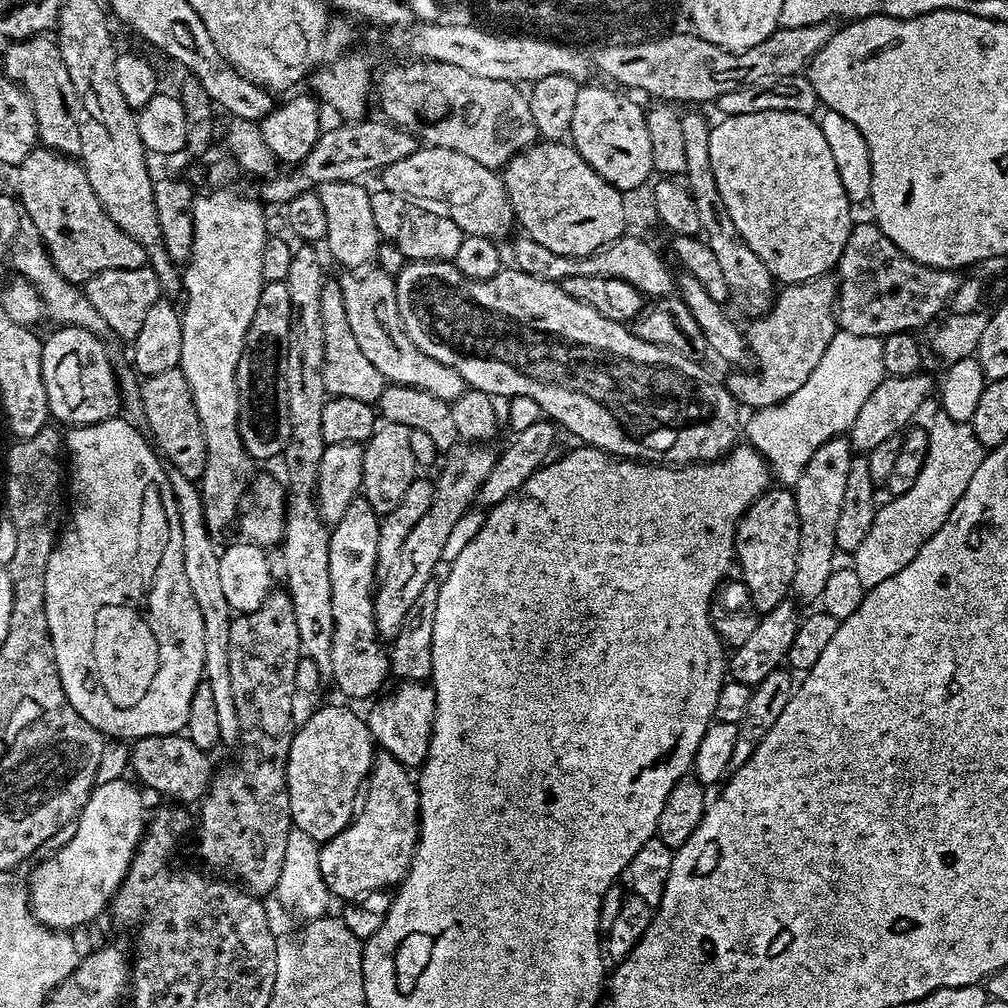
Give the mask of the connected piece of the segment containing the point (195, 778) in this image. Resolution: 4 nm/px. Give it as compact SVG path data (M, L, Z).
M172 733L166 736L139 737L132 745L129 767L140 778L139 783L166 796L177 796L184 804L197 803L207 795L214 767L205 749L190 742L187 735Z

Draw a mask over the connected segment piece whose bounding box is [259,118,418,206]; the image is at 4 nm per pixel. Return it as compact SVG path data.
M371 118L340 122L337 128L325 127L321 131L320 137L316 139L314 150L306 154L301 164L289 167L284 170L284 173L281 171L279 174L261 179L259 199L265 205L287 206L294 198L298 198L298 194L318 190L323 184L346 182L347 180L360 182L365 179L363 176L368 176L371 172L379 173L392 164L410 158L410 154L414 154L417 147L417 137L407 132L405 128L397 128L391 122L380 120L374 122Z

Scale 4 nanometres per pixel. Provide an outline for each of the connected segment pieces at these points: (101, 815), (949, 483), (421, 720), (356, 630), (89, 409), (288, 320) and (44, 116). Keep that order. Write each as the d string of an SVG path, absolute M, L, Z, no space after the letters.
M121 778L107 782L106 785L96 785L92 794L84 804L84 811L80 813L77 833L74 840L64 849L55 852L48 860L35 865L30 872L30 903L37 920L53 930L73 930L88 924L100 911L107 909L112 903L112 897L120 888L120 883L132 865L132 855L136 852L136 845L146 828L146 812L144 804L136 793L135 783L127 784L127 779Z
M945 419L941 428L931 429L928 441L928 453L924 459L922 470L918 474L918 482L906 490L906 494L889 499L889 504L877 507L876 517L870 526L870 534L866 534L862 546L854 553L854 569L858 579L867 590L878 586L878 582L886 582L886 578L894 578L898 570L902 570L916 557L918 550L946 522L950 510L962 498L966 486L970 486L970 478L974 478L974 470L984 461L986 449L978 442L971 423Z
M400 682L397 685L389 696L381 695L371 705L373 708L366 712L366 723L373 741L383 751L389 752L395 760L402 762L405 768L416 770L428 757L432 723L436 713L436 691L428 682Z
M357 498L350 502L350 506L346 506L346 514L342 514L338 523L331 525L328 534L330 602L334 602L334 642L330 650L331 679L336 680L341 694L352 700L371 701L381 691L379 688L383 686L384 679L390 676L388 654L376 634L372 605L374 585L378 580L376 559L380 522L381 517L375 510L363 498Z
M60 326L49 340L43 341L42 382L46 386L46 402L53 421L64 426L97 424L111 420L121 411L122 401L118 376L112 372L112 360L101 337L85 328Z
M284 282L264 284L260 289L254 318L244 335L244 349L236 367L238 422L236 429L242 446L253 461L279 457L290 438L288 386L290 375L290 337L294 332L294 313L290 290Z
M41 34L29 36L27 40L11 41L7 46L9 48L4 52L2 72L16 81L30 98L39 143L61 156L79 157L82 134L78 134L80 118L76 91L74 82L70 82L70 74L66 71L66 62L62 62L59 43L51 35Z

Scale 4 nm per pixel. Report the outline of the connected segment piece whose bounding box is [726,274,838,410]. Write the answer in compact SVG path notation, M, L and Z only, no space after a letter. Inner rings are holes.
M835 275L816 276L813 280L803 280L800 284L786 284L779 289L771 312L763 318L751 321L752 329L746 335L751 355L760 363L757 376L747 376L744 370L736 370L726 380L728 393L737 405L744 404L751 410L769 408L781 404L794 390L802 387L802 382L814 374L814 366L822 362L826 346L836 337L836 293L838 280Z

